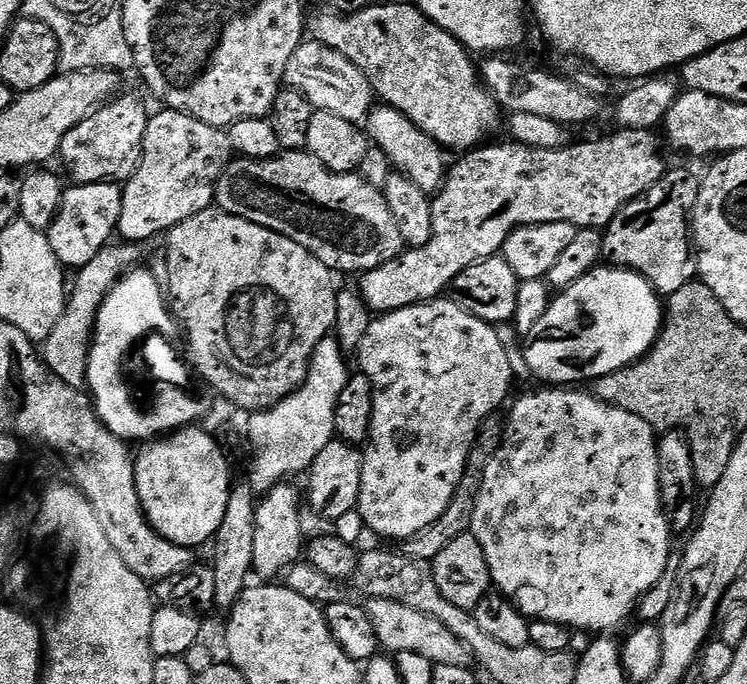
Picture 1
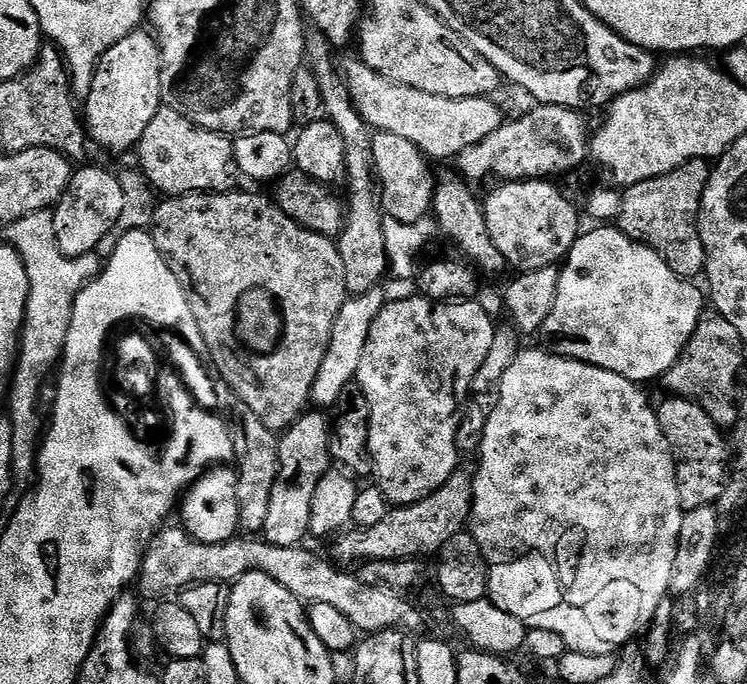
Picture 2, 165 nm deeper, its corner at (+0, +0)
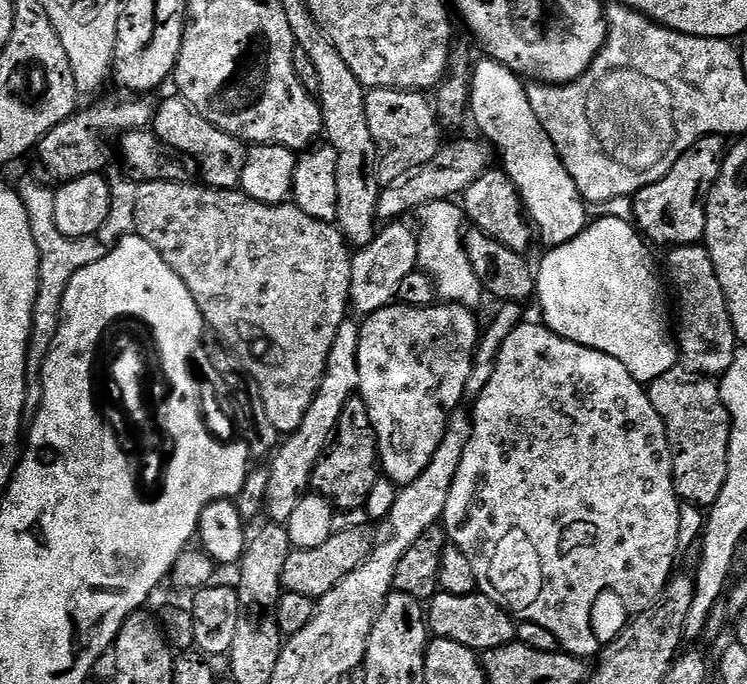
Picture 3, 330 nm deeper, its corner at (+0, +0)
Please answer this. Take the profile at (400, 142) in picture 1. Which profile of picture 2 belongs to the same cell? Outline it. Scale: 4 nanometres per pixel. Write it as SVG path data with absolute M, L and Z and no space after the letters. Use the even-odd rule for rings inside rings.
M459 174L452 176L440 176L436 181L436 193L432 199L431 215L434 217L439 235L453 240L460 247L459 255L467 263L475 266L481 273L500 272L508 268L506 258L494 246L494 238L486 230L486 218L484 217L483 203L472 193L473 185Z

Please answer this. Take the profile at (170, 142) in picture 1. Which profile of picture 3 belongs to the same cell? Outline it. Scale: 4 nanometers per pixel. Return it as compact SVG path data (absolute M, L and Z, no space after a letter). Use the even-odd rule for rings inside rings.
M172 94L169 100L159 101L154 121L154 135L161 145L177 148L180 152L189 152L196 156L200 168L204 171L205 185L221 190L236 190L240 188L240 179L246 159L246 144L237 136L231 136L218 126L206 122L196 113L195 108L181 100L179 95Z

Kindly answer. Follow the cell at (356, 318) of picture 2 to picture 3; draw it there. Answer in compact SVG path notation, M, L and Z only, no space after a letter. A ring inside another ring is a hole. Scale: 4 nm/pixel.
M388 222L377 231L367 246L359 249L352 258L350 304L363 314L371 314L388 307L396 300L398 285L406 274L417 271L419 242L417 233L404 222Z

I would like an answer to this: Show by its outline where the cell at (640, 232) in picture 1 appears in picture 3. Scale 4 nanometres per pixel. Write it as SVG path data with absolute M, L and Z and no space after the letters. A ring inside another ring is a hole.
M703 136L674 162L670 174L637 192L633 199L634 224L653 245L698 244L706 230L706 206L712 187L718 182L726 155L723 136Z

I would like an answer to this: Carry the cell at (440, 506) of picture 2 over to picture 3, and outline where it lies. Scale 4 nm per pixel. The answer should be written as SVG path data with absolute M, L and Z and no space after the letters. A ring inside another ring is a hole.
M363 527L341 528L333 531L332 536L326 542L322 542L322 546L292 550L282 571L283 591L306 594L306 598L320 600L322 596L334 590L351 571L358 569L368 560L374 540L371 535L367 536L366 532Z

